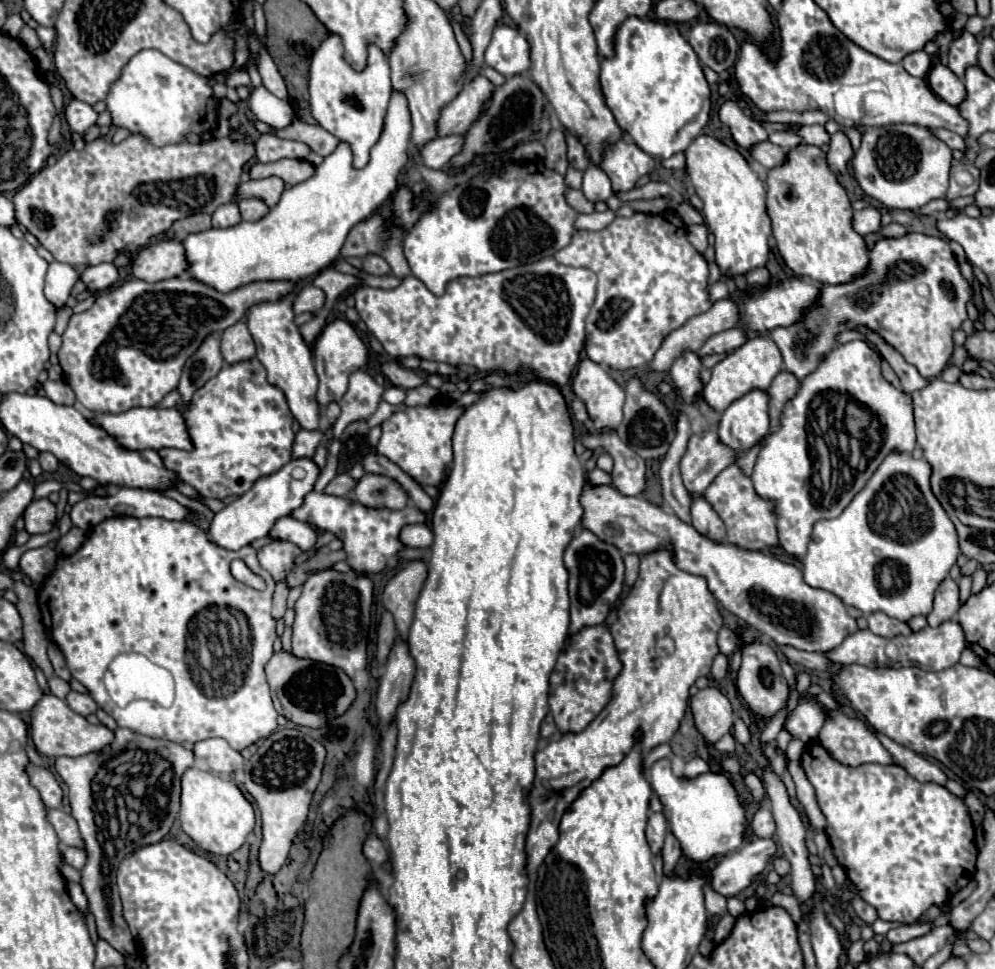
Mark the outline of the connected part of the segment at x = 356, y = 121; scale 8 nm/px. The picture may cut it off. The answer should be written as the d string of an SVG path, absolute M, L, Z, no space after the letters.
M329 35L313 53L309 67L309 103L311 113L323 129L341 141L347 141L353 149L355 167L365 167L371 147L379 141L383 131L385 111L391 97L391 71L389 57L377 47L367 45L365 69L353 69L343 57L343 43L339 35Z

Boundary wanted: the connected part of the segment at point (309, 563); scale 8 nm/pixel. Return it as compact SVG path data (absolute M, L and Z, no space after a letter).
M342 549L336 552L323 551L316 553L313 550L303 552L295 560L295 568L287 576L288 587L292 589L302 585L310 572L331 568L335 563L346 559L347 555Z

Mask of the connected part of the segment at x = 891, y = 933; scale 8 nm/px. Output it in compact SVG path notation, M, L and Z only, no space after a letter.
M921 923L921 925L899 925L899 927L887 931L887 939L889 939L891 943L903 943L903 941L921 937L921 935L929 933L931 929L933 929L931 923Z

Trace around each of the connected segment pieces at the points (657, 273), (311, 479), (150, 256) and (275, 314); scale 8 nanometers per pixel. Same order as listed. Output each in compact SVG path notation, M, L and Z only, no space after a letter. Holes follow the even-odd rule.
M637 211L633 217L615 217L611 225L601 231L575 231L571 243L557 251L555 259L563 265L587 267L597 275L597 297L585 319L585 349L589 359L609 365L611 369L643 367L651 361L667 333L713 305L707 293L707 261L687 241L687 227L675 211L663 211L659 215Z
M293 459L279 473L275 473L271 477L261 477L245 495L241 495L239 499L229 503L223 511L213 515L213 519L209 521L209 541L213 541L215 545L219 545L223 549L237 551L237 549L249 545L251 541L265 537L269 533L271 525L279 517L291 515L291 511L303 503L303 497L309 491L313 491L313 483L317 481L317 477L319 477L319 469L311 459ZM295 469L303 469L301 479L293 477Z
M165 239L143 247L133 259L131 269L137 279L155 283L183 275L189 269L189 261L185 257L185 247L181 241Z
M285 297L275 303L263 303L253 305L247 313L247 325L253 335L253 341L257 345L257 359L267 369L267 381L283 391L287 405L301 425L301 429L315 431L319 429L319 415L321 405L315 399L317 393L317 373L311 359L311 349L303 341L299 329L293 323L293 309L291 309L291 297Z

